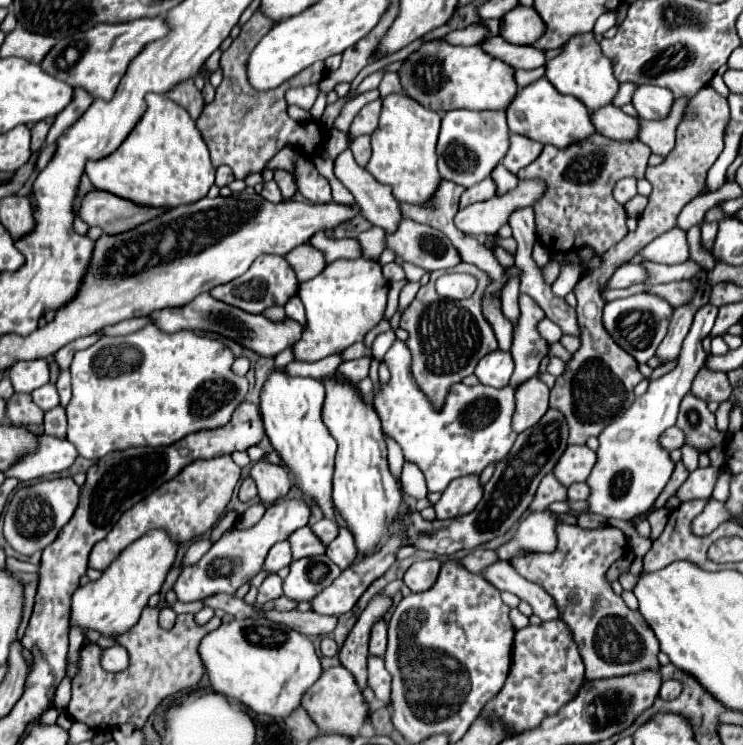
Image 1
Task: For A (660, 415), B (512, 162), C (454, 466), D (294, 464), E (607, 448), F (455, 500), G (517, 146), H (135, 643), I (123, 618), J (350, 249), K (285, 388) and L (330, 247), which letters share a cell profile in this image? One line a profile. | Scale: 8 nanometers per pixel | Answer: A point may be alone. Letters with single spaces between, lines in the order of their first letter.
A E
B G
C
D K
F
H
I
J L

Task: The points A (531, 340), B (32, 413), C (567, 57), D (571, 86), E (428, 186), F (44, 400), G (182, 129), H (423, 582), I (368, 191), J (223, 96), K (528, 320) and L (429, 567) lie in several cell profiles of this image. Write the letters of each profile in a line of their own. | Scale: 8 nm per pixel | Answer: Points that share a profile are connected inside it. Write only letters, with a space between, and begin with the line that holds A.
A K
B
C D
E
F
G
H L
I
J

